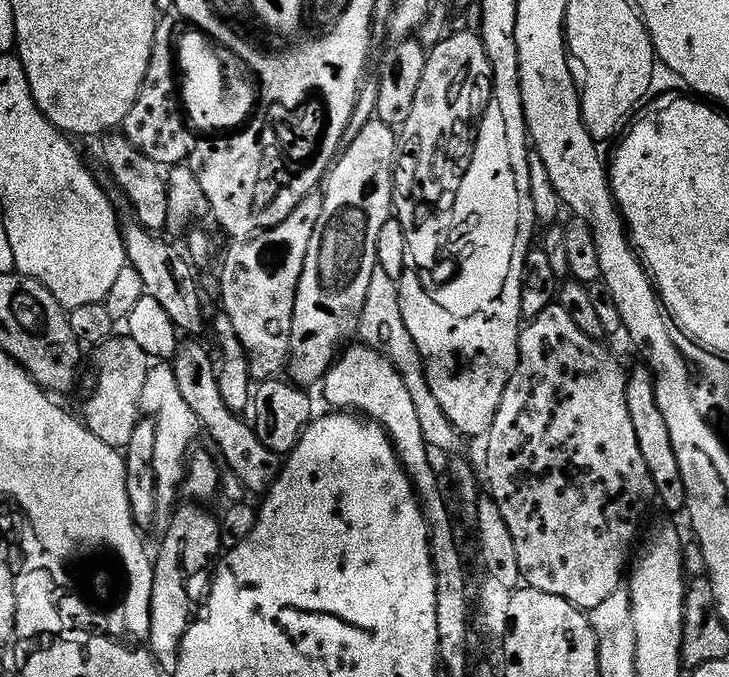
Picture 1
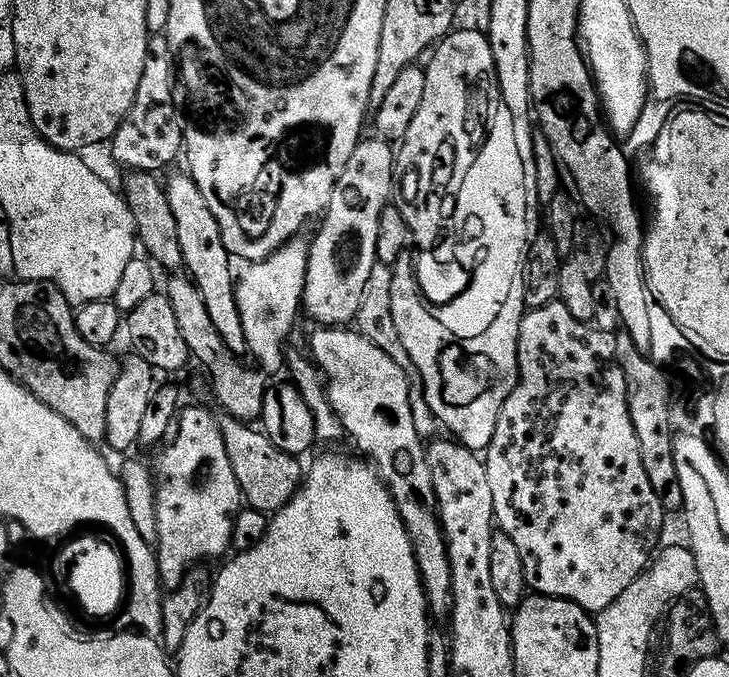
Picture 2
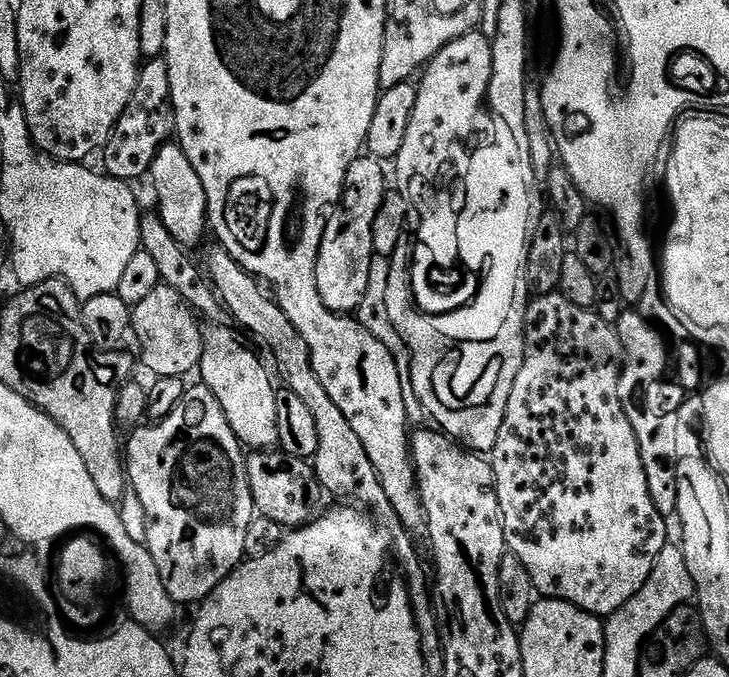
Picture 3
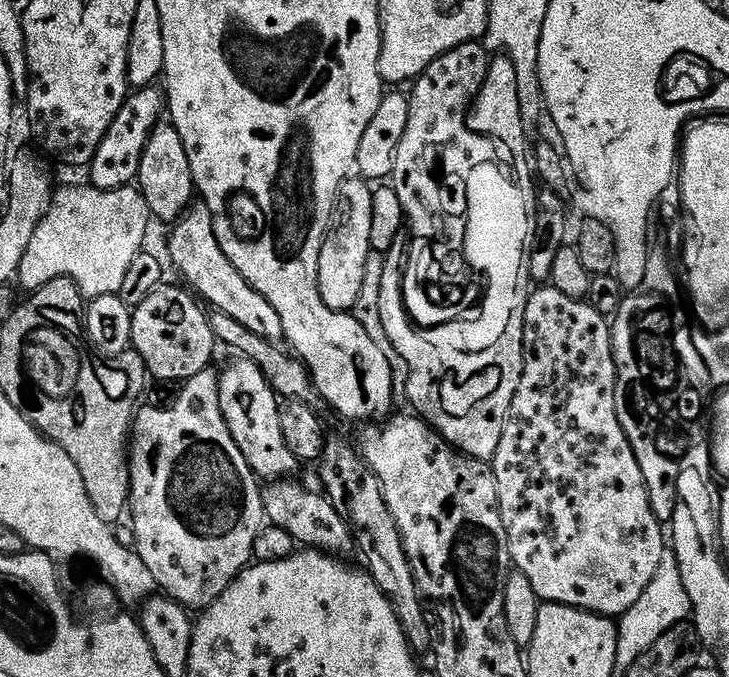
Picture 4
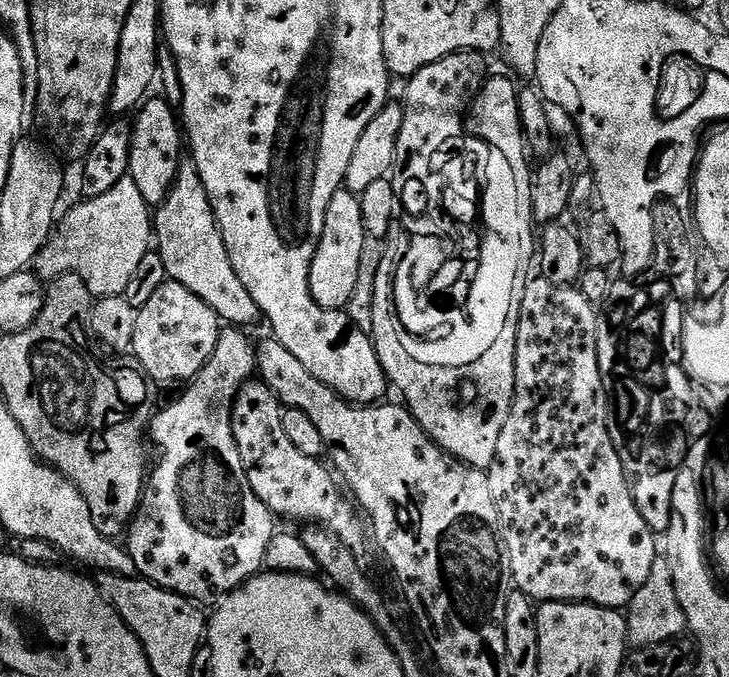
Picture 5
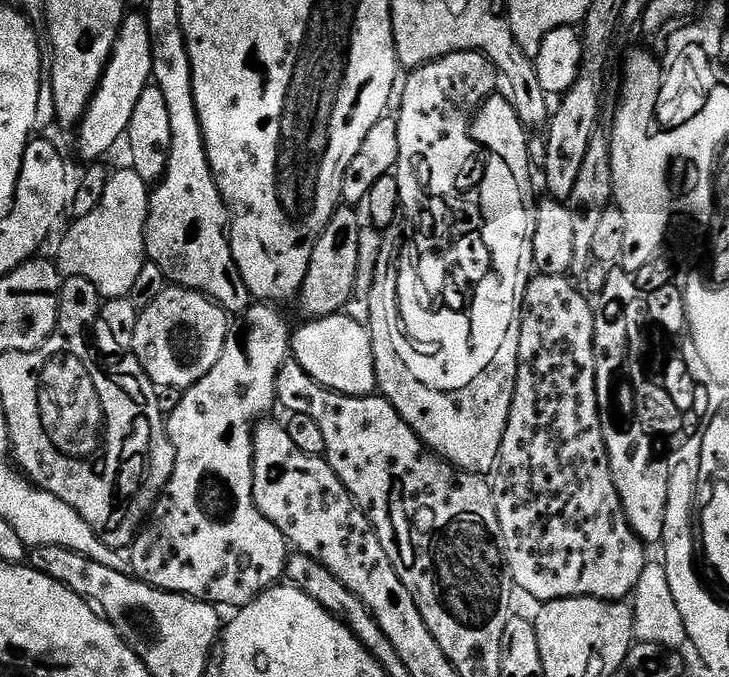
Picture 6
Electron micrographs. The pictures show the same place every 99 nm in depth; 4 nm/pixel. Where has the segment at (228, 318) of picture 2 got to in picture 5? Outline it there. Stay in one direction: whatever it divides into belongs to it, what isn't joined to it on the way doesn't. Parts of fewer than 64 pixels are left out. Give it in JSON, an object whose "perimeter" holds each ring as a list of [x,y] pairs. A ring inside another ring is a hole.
{"perimeter":[[[144,100],[139,109],[140,117],[134,120],[132,132],[132,154],[128,176],[139,186],[144,195],[144,201],[149,206],[163,204],[172,193],[172,184],[176,181],[182,167],[180,161],[180,136],[182,140],[182,124],[178,112],[164,100]]]}

